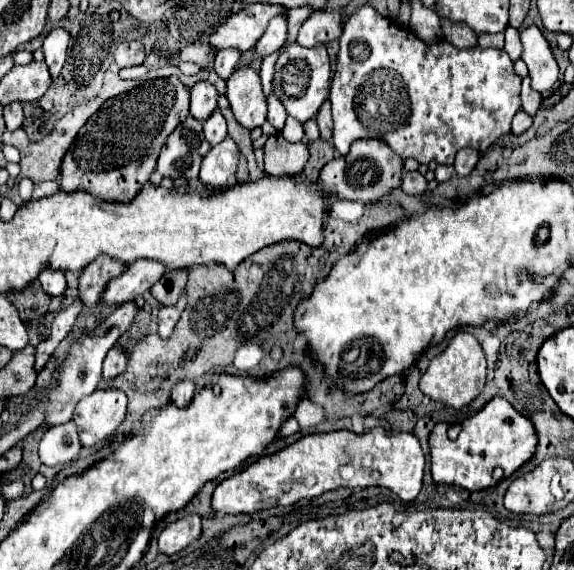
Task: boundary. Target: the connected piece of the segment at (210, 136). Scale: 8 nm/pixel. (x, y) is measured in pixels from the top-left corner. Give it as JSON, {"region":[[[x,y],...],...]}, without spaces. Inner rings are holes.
{"region":[[[215,109],[213,115],[203,123],[203,129],[205,129],[205,139],[211,143],[211,147],[227,137],[227,121],[219,109]]]}

